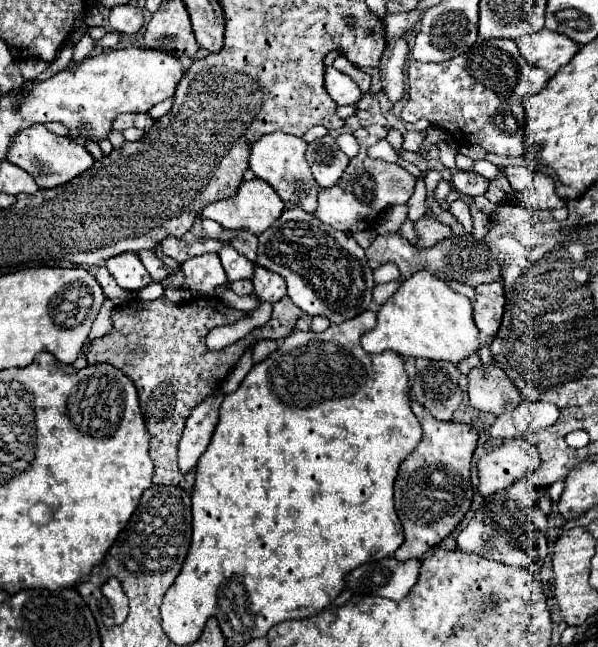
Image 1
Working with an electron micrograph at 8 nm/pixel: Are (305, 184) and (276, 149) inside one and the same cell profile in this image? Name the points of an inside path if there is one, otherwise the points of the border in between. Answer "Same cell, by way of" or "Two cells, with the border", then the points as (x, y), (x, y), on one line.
Same cell, by way of (293, 161)

